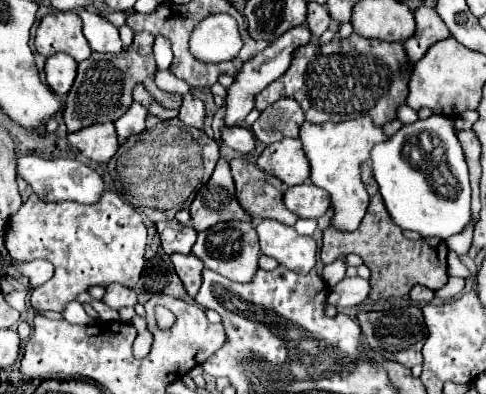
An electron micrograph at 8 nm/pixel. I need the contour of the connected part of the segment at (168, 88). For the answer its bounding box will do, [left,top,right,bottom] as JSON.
[157,70,189,96]

